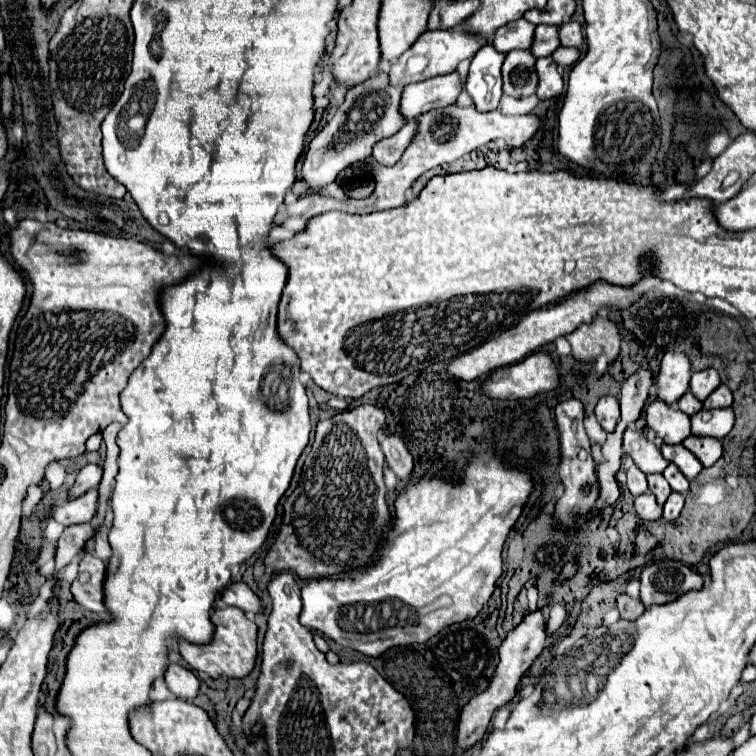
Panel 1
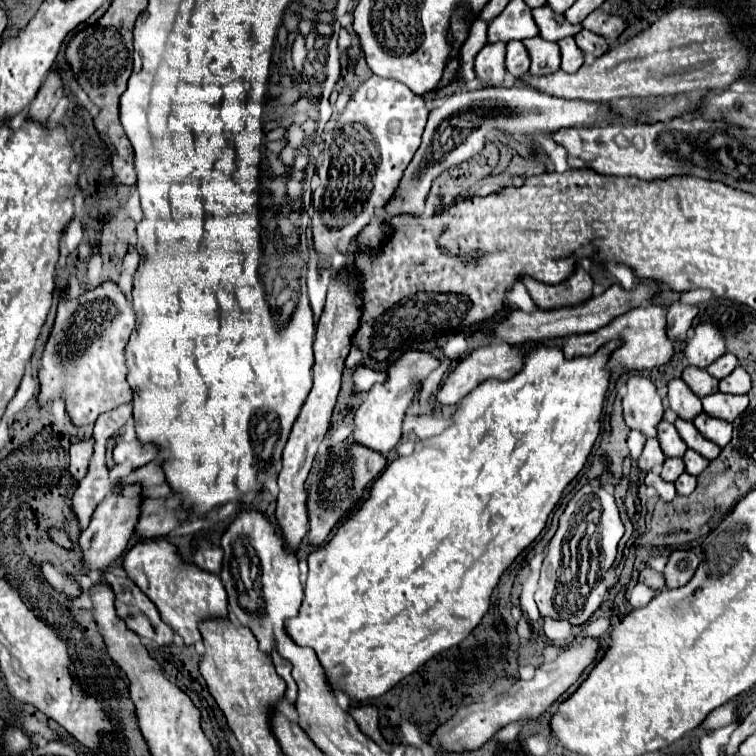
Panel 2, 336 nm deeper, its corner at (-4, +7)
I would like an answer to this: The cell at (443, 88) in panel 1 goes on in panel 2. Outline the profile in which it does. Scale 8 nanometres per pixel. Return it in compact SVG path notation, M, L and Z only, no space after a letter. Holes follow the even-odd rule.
M488 43L482 47L482 51L476 55L476 75L482 81L490 81L494 85L502 83L504 75L506 75L506 65L504 65L504 57L506 57L506 43Z

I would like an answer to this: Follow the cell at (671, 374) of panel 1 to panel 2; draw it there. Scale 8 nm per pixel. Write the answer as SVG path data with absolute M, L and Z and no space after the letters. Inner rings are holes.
M702 323L694 329L684 351L688 363L694 367L702 367L702 369L708 367L712 361L716 361L718 357L722 357L724 353L726 353L724 337L710 323Z

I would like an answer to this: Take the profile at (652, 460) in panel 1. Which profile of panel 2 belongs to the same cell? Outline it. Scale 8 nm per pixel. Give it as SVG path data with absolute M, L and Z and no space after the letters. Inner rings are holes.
M662 421L658 425L658 439L660 439L660 445L664 447L666 457L682 457L686 453L686 449L688 449L688 445L678 435L676 427L672 423L668 423L668 421Z

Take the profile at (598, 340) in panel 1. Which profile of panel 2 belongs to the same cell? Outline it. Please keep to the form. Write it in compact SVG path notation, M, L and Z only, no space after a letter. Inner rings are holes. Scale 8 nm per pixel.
M576 265L574 273L556 285L538 283L536 279L526 277L526 275L522 275L518 281L526 285L534 303L544 309L582 303L586 297L592 295L592 285L594 285L592 277L582 269L582 265Z

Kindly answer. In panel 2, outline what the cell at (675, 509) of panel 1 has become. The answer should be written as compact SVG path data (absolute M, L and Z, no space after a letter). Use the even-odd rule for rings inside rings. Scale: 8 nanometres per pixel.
M682 473L682 475L680 475L680 479L676 479L676 481L674 481L674 485L676 485L678 495L690 495L690 493L696 489L698 479L696 479L694 475L690 475L690 473Z

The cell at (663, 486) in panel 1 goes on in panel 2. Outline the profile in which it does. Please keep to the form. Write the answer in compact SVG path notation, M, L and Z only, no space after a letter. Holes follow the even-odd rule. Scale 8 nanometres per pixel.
M668 457L666 461L664 461L664 467L662 467L662 477L666 479L666 481L674 481L674 479L678 479L680 477L680 473L684 473L684 461L680 459L680 457Z

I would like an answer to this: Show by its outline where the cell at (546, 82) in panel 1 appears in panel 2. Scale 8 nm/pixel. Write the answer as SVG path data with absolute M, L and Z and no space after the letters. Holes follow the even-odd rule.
M574 37L560 39L558 45L560 45L560 51L562 51L562 71L566 71L566 73L578 71L582 67L582 63L584 63L584 53L576 45Z

